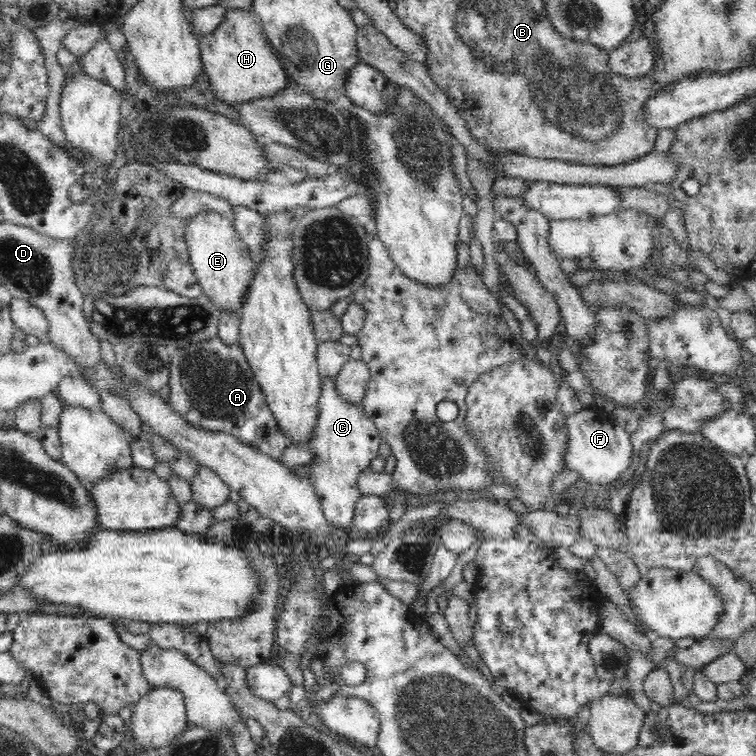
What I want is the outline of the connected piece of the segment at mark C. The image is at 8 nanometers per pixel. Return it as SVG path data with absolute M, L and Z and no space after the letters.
M321 375L321 398L318 404L316 430L304 444L311 453L312 462L306 463L308 481L320 499L325 517L338 529L350 534L353 528L354 509L361 498L359 476L378 456L380 435L372 419L366 416L360 404L352 404L340 396L336 379Z

